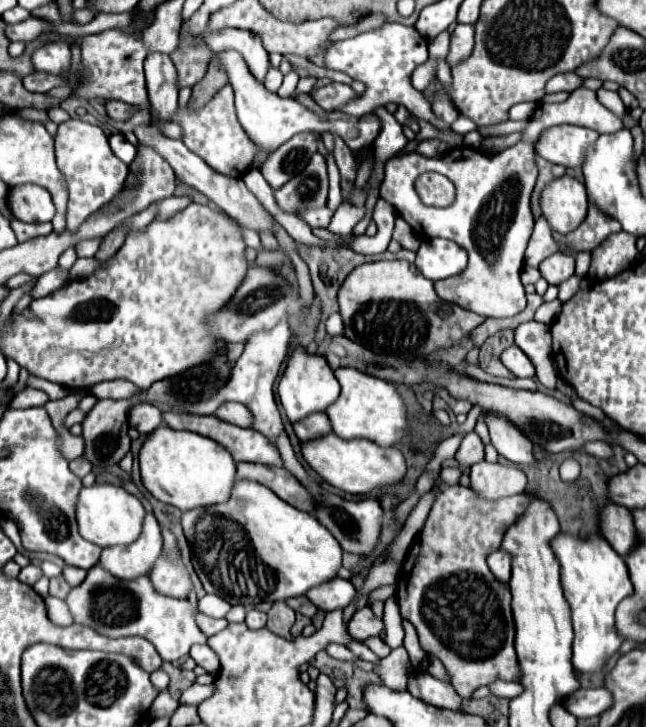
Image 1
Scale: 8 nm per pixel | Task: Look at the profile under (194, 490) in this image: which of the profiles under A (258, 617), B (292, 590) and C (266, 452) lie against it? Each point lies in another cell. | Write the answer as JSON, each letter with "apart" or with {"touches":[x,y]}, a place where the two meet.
{"A":"apart","B":{"touches":[214,504]},"C":{"touches":[206,437]}}

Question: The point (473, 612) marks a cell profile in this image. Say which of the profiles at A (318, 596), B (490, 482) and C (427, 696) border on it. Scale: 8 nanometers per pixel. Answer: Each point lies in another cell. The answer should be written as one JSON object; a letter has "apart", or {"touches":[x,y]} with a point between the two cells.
{"A":"apart","B":{"touches":[493,500]},"C":{"touches":[455,690]}}

